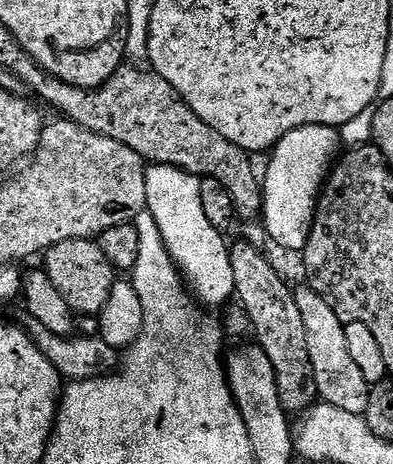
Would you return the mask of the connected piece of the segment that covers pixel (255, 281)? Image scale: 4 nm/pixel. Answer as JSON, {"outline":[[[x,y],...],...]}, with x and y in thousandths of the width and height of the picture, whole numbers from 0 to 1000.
{"outline":[[[634,519],[590,522],[583,556],[588,584],[598,588],[601,647],[636,688],[641,724],[654,724],[646,726],[651,741],[690,774],[710,862],[730,892],[774,892],[809,862],[809,851],[781,748],[781,713],[771,705],[771,679],[761,679],[761,662],[746,642],[748,625],[725,616],[702,575]]]}

